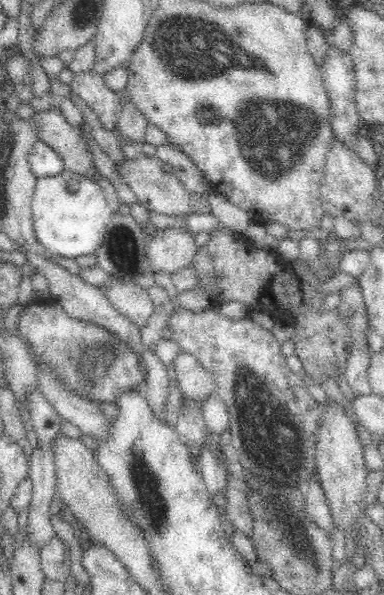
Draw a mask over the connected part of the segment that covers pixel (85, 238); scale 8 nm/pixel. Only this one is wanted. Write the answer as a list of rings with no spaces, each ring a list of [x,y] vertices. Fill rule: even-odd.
[[[64,170],[58,175],[37,179],[32,195],[33,236],[44,253],[51,257],[59,255],[63,259],[77,259],[83,255],[94,255],[105,240],[107,227],[113,217],[111,207],[97,182],[85,175]]]

